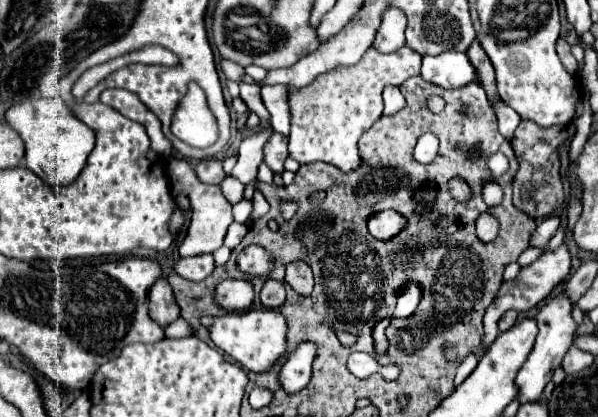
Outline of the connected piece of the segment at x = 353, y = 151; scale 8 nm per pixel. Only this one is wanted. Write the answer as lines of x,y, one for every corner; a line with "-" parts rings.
370,47
362,61
348,67
336,67
318,75
306,87
290,87
290,157
300,165
324,161
340,167
344,173
360,167
358,139
382,115
382,91
386,85
400,87
408,77
420,73
422,57
410,47
384,55

